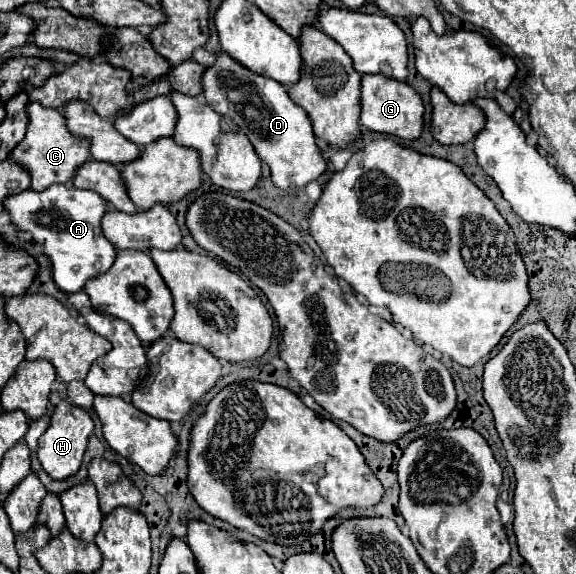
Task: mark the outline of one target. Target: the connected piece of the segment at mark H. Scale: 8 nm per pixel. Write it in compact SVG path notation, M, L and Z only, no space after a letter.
M64 401L56 405L48 431L38 439L38 459L52 479L64 481L72 477L74 473L78 473L92 429L94 429L94 421L90 419L86 411L78 409L76 405L64 403Z

